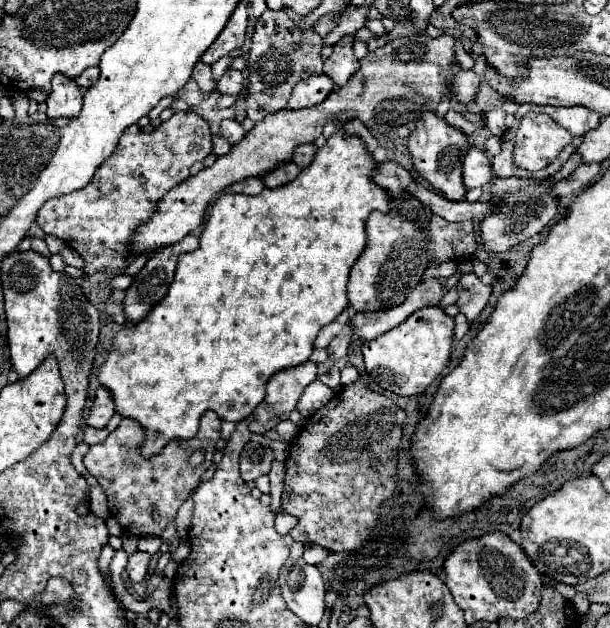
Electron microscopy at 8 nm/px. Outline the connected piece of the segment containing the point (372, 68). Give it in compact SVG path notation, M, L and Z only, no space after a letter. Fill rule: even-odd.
M410 35L402 39L388 41L386 45L378 47L376 51L368 53L364 59L360 59L360 69L350 77L350 81L334 89L328 99L324 99L320 105L290 111L282 109L272 115L266 115L260 123L252 127L252 131L246 133L246 137L234 145L224 157L218 157L212 167L204 167L196 177L188 177L184 183L176 185L160 203L156 205L156 215L144 225L136 229L136 235L132 235L132 253L144 255L152 253L164 245L172 245L182 241L190 231L202 225L206 207L232 183L244 181L248 177L262 177L268 171L276 169L278 163L292 161L294 149L304 143L314 143L322 135L322 127L328 121L350 121L360 119L370 131L382 131L386 129L386 123L392 127L398 125L414 125L414 121L420 117L420 109L426 105L430 109L436 109L442 97L450 95L462 105L470 105L478 93L480 79L474 71L462 69L460 75L454 81L452 91L446 87L446 75L450 71L454 59L454 37L440 35L428 37L428 35Z

